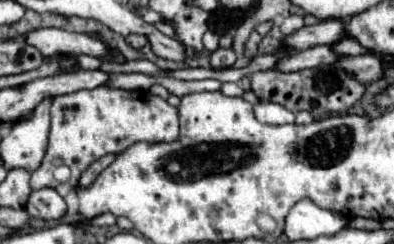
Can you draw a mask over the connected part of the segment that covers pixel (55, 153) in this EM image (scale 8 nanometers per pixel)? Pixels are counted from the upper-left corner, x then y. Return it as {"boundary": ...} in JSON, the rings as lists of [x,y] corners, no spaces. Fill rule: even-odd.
{"boundary":[[[93,88],[77,90],[73,94],[55,96],[51,108],[51,130],[47,152],[41,166],[31,174],[31,188],[51,186],[53,168],[61,162],[71,168],[69,184],[77,186],[81,172],[85,172],[95,160],[105,154],[117,154],[129,148],[133,142],[173,142],[179,136],[179,114],[161,96],[153,96],[147,90],[119,90],[119,88]]]}

